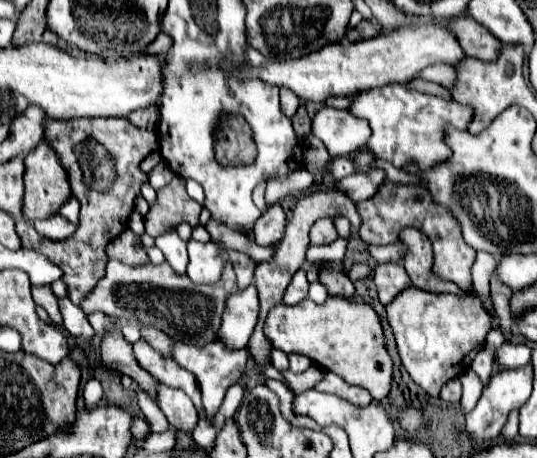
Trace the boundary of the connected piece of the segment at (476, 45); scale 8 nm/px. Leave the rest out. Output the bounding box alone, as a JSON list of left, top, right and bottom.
[447,17,501,61]

